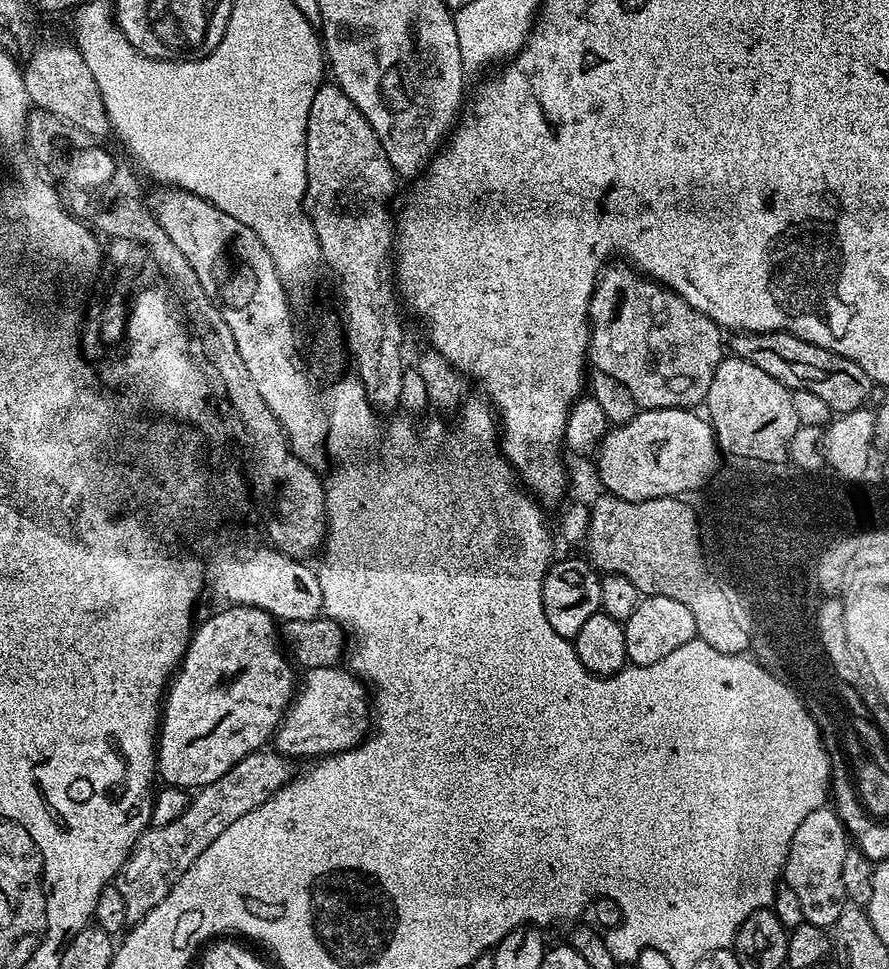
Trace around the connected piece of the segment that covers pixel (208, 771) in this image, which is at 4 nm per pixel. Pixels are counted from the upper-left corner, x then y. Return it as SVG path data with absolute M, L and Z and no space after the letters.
M241 604L221 608L224 609L214 613L209 620L201 624L199 621L162 701L156 770L159 779L164 779L163 783L168 786L199 790L210 782L218 782L226 770L242 762L242 758L251 752L261 751L267 745L264 743L273 739L276 727L298 688L297 677L292 677L293 665L282 651L274 617L261 608Z

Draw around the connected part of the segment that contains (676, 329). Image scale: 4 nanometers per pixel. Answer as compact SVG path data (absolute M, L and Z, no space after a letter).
M631 266L612 267L605 267L601 271L588 307L588 360L591 367L622 382L622 386L630 390L634 402L641 409L699 409L707 401L714 370L718 370L722 359L722 329L706 318L706 314L694 310L694 306L685 302L672 288L641 274Z

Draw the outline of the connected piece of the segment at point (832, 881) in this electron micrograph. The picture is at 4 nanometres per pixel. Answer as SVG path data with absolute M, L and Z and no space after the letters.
M825 806L806 814L794 830L794 838L788 847L788 857L782 873L783 883L794 890L802 906L807 923L828 930L835 925L838 914L846 907L842 886L842 862L850 847L850 837L844 830L840 816L831 807Z

